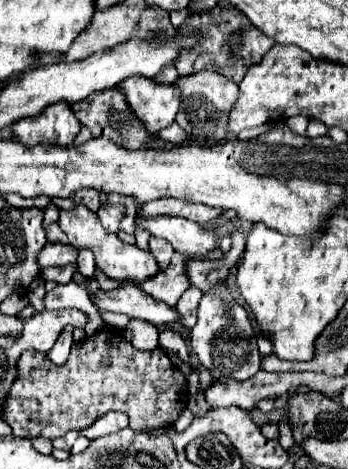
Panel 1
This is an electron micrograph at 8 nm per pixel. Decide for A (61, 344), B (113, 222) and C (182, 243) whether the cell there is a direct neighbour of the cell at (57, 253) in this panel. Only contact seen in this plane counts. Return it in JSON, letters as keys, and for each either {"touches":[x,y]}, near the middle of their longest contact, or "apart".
{"A":"apart","B":"apart","C":"apart"}

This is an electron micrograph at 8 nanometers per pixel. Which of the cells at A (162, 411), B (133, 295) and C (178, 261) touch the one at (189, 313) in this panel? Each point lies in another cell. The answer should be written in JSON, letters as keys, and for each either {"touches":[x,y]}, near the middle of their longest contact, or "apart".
{"A":"apart","B":{"touches":[178,313]},"C":{"touches":[181,295]}}

